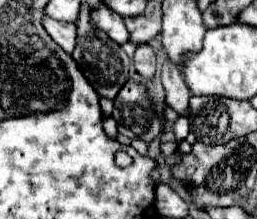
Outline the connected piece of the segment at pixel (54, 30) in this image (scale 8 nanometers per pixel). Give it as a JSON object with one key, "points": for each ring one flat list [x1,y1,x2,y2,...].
{"points":[[49,16,43,18,43,28,47,30,47,34,67,52,71,54,73,52,73,46,75,46,75,24,65,24,65,22,57,22]]}

